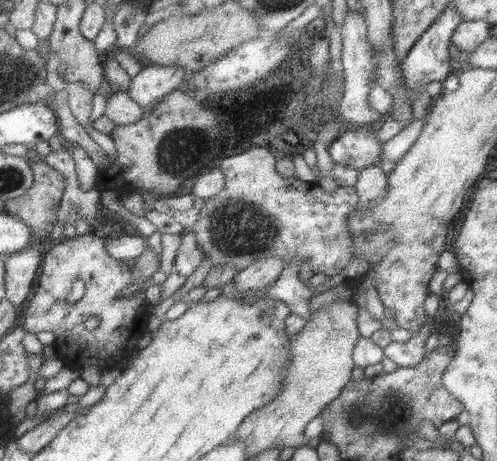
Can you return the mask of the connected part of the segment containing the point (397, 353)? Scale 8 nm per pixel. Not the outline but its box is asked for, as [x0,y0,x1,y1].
[383,324,431,368]

